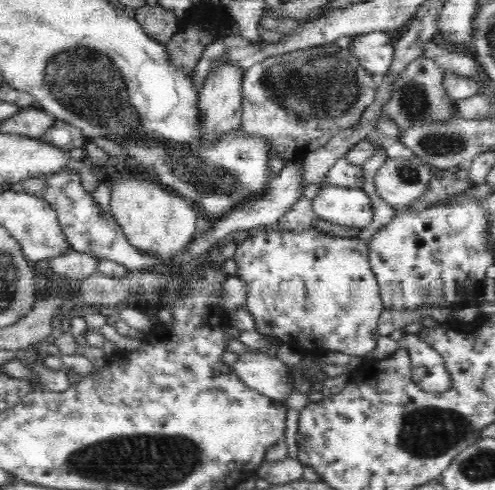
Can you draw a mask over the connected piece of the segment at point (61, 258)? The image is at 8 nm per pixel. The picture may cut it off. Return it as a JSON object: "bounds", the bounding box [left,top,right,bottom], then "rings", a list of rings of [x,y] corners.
{"bounds":[48,249,98,279],"rings":[[[70,249],[64,254],[54,256],[48,262],[52,273],[69,279],[83,279],[98,271],[98,257]]]}

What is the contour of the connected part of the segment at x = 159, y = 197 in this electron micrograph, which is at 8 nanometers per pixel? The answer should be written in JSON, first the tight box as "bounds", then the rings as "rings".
{"bounds":[109,178,196,271],"rings":[[[114,178],[110,184],[111,195],[109,210],[114,214],[116,222],[122,227],[128,242],[138,248],[140,252],[147,252],[152,256],[159,256],[163,265],[156,271],[175,270],[183,264],[174,263],[176,258],[186,250],[186,246],[194,240],[196,234],[196,213],[190,202],[170,190],[166,192],[158,183],[148,182],[148,178]]]}

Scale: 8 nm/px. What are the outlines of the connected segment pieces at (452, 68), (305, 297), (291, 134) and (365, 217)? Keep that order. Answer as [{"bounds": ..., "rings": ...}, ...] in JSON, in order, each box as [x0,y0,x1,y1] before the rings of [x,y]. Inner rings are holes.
[{"bounds":[424,39,477,81],"rings":[[[433,39],[428,40],[424,44],[424,56],[432,59],[436,64],[444,67],[449,72],[459,74],[460,76],[467,76],[476,81],[477,66],[470,56],[444,50],[436,46]]]},{"bounds":[233,228,385,358],"rings":[[[308,228],[304,232],[298,230],[286,230],[279,229],[276,232],[264,232],[258,233],[256,236],[247,238],[237,246],[236,252],[233,254],[233,259],[237,265],[236,276],[242,278],[246,284],[248,284],[248,312],[252,315],[252,318],[256,319],[256,330],[266,337],[272,337],[278,341],[289,341],[296,348],[298,344],[300,346],[318,346],[322,350],[334,350],[334,352],[344,352],[349,354],[352,358],[361,356],[363,358],[370,357],[371,352],[376,346],[376,340],[380,338],[378,332],[379,316],[385,309],[381,296],[377,278],[372,272],[369,260],[368,260],[368,241],[359,239],[358,237],[339,237],[331,236],[324,231],[318,232],[314,228]]]},{"bounds":[240,42,377,176],"rings":[[[334,42],[270,56],[243,72],[243,119],[240,127],[244,133],[268,141],[269,168],[276,176],[288,164],[302,162],[308,153],[326,146],[340,131],[356,126],[364,110],[375,101],[377,88],[375,76],[360,66],[350,48],[340,48]]]},{"bounds":[312,185,374,229],"rings":[[[328,185],[312,200],[312,210],[320,219],[342,226],[363,229],[372,222],[374,210],[363,189]]]}]

